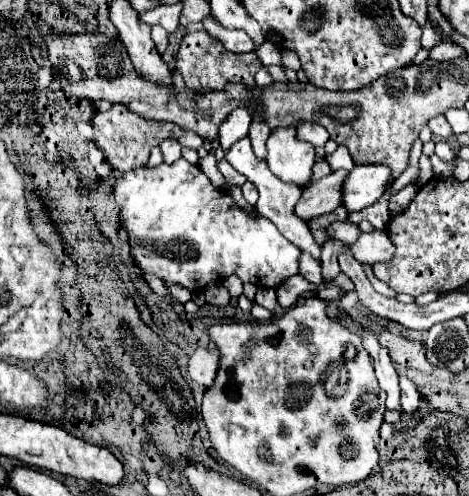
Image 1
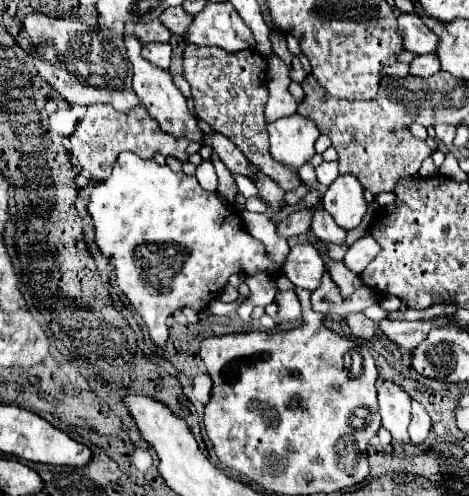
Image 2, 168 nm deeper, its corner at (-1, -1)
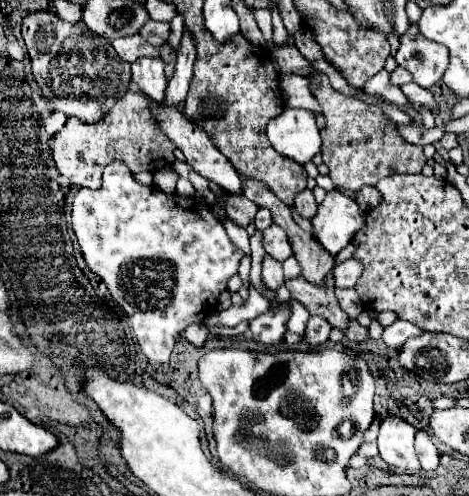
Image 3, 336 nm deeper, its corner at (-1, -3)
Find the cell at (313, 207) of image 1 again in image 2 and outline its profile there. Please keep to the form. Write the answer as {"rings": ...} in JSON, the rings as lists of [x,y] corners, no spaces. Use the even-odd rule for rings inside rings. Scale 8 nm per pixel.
{"rings":[[[320,201],[318,205],[308,205],[308,207],[304,207],[304,209],[300,209],[300,211],[292,211],[286,219],[282,219],[282,221],[278,223],[278,233],[280,233],[282,237],[286,237],[286,239],[292,237],[292,235],[302,235],[302,233],[306,233],[306,231],[310,229],[314,209],[324,209],[324,207],[322,207],[322,201]]]}

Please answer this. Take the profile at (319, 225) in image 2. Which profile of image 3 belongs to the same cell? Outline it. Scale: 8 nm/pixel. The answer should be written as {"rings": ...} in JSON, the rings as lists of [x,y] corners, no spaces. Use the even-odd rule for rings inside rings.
{"rings":[[[304,189],[304,191],[300,191],[300,195],[296,195],[294,207],[296,207],[296,211],[298,211],[302,217],[310,219],[310,217],[314,217],[314,213],[316,213],[316,209],[318,209],[318,203],[316,203],[312,191],[310,191],[310,189]]]}

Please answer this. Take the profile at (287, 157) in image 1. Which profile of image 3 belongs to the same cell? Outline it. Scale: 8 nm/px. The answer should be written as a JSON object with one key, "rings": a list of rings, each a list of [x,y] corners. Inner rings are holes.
{"rings":[[[286,107],[268,123],[266,133],[276,153],[302,165],[308,163],[322,145],[320,131],[316,127],[316,115],[306,109]]]}

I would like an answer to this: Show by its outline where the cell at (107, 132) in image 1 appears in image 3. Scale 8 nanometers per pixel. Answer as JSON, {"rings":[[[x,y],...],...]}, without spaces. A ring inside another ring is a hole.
{"rings":[[[128,91],[98,123],[88,125],[76,117],[70,117],[64,129],[54,135],[54,143],[58,145],[58,161],[54,163],[60,175],[70,179],[72,185],[88,187],[88,189],[100,189],[102,171],[114,159],[126,163],[132,173],[140,173],[140,171],[154,173],[162,167],[168,167],[176,159],[174,157],[176,145],[168,137],[164,137],[160,127],[156,127],[156,119],[152,119],[150,103],[146,95],[140,91]]]}

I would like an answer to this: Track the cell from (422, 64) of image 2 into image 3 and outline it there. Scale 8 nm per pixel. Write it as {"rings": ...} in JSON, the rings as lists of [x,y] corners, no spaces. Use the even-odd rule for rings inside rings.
{"rings":[[[396,67],[396,71],[390,75],[390,83],[392,85],[404,85],[404,83],[410,83],[412,81],[412,75],[404,69],[404,67]]]}

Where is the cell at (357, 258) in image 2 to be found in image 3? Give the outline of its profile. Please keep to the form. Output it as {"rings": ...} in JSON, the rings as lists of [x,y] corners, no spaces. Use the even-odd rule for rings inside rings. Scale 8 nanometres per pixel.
{"rings":[[[348,259],[338,267],[334,267],[334,287],[350,289],[356,285],[360,275],[362,275],[362,265],[356,259]]]}

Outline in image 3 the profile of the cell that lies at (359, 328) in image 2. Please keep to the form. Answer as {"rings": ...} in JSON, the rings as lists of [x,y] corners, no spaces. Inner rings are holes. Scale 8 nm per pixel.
{"rings":[[[332,273],[326,279],[326,287],[316,287],[308,281],[304,281],[302,277],[296,279],[286,279],[284,281],[286,289],[290,291],[292,299],[302,303],[310,315],[320,315],[324,317],[332,327],[346,327],[348,325],[348,317],[346,313],[340,309],[334,289],[332,289]]]}

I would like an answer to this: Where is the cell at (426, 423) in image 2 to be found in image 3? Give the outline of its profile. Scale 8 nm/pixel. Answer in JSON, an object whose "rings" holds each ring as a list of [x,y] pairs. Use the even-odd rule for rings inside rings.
{"rings":[[[416,431],[416,453],[424,471],[434,471],[440,465],[440,455],[426,431]]]}

